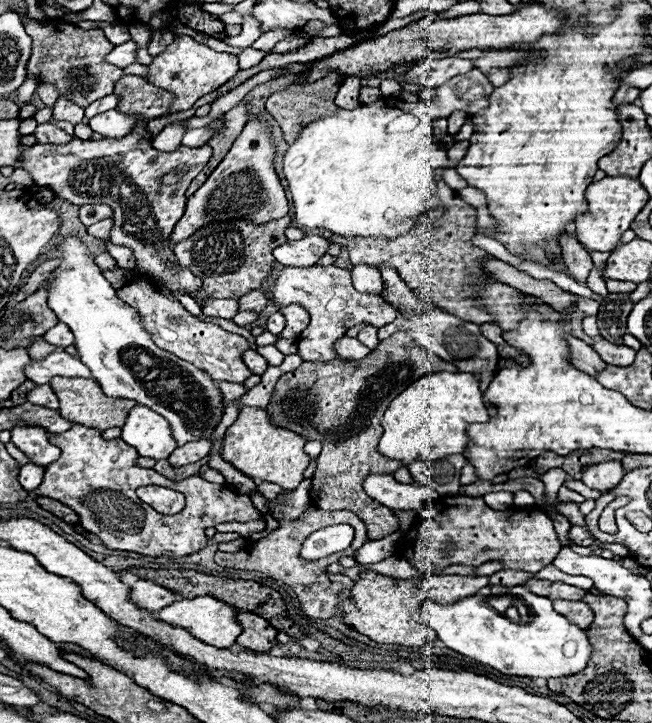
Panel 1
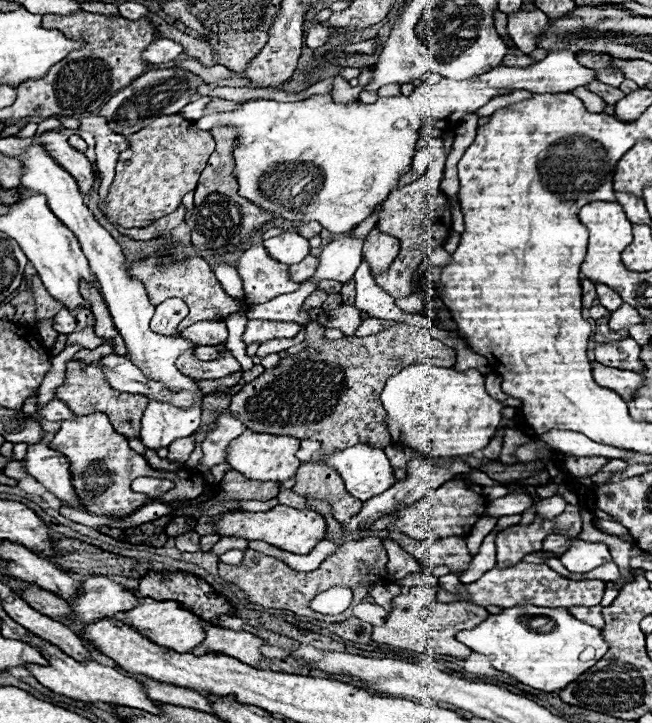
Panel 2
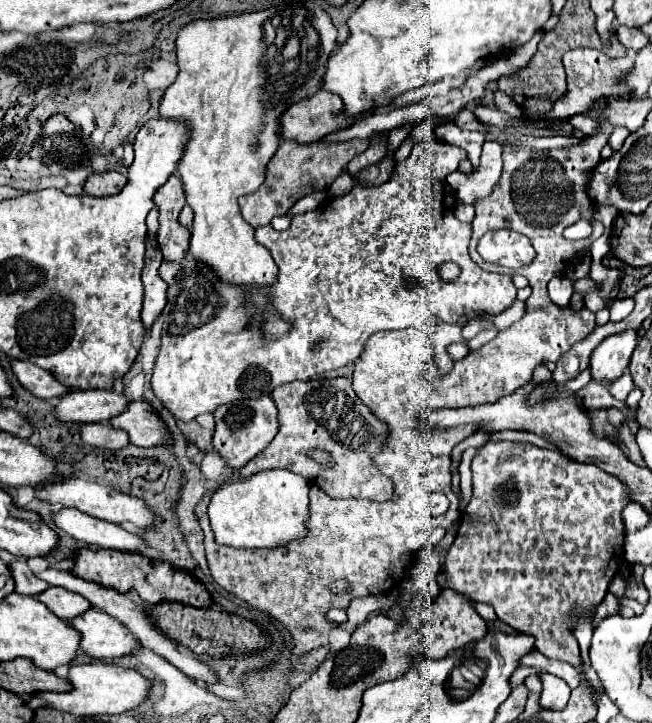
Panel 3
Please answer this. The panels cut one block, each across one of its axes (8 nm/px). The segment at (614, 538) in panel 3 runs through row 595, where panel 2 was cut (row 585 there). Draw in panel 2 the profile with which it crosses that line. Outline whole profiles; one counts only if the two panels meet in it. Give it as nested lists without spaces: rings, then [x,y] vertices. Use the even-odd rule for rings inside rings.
[[[514,564],[508,568],[502,566],[494,566],[490,568],[482,578],[478,578],[472,584],[464,586],[464,594],[454,594],[448,590],[438,590],[438,600],[442,604],[448,602],[456,602],[456,600],[466,600],[472,604],[480,604],[480,606],[502,606],[502,608],[512,608],[512,606],[520,606],[520,604],[534,604],[540,608],[572,608],[572,606],[598,606],[602,596],[604,596],[604,588],[606,582],[602,580],[568,580],[560,574],[556,574],[552,568],[548,568],[546,564]]]

